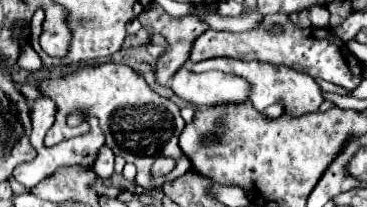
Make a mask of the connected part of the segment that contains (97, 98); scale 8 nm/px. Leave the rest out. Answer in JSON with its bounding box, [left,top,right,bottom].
[37,63,189,187]

